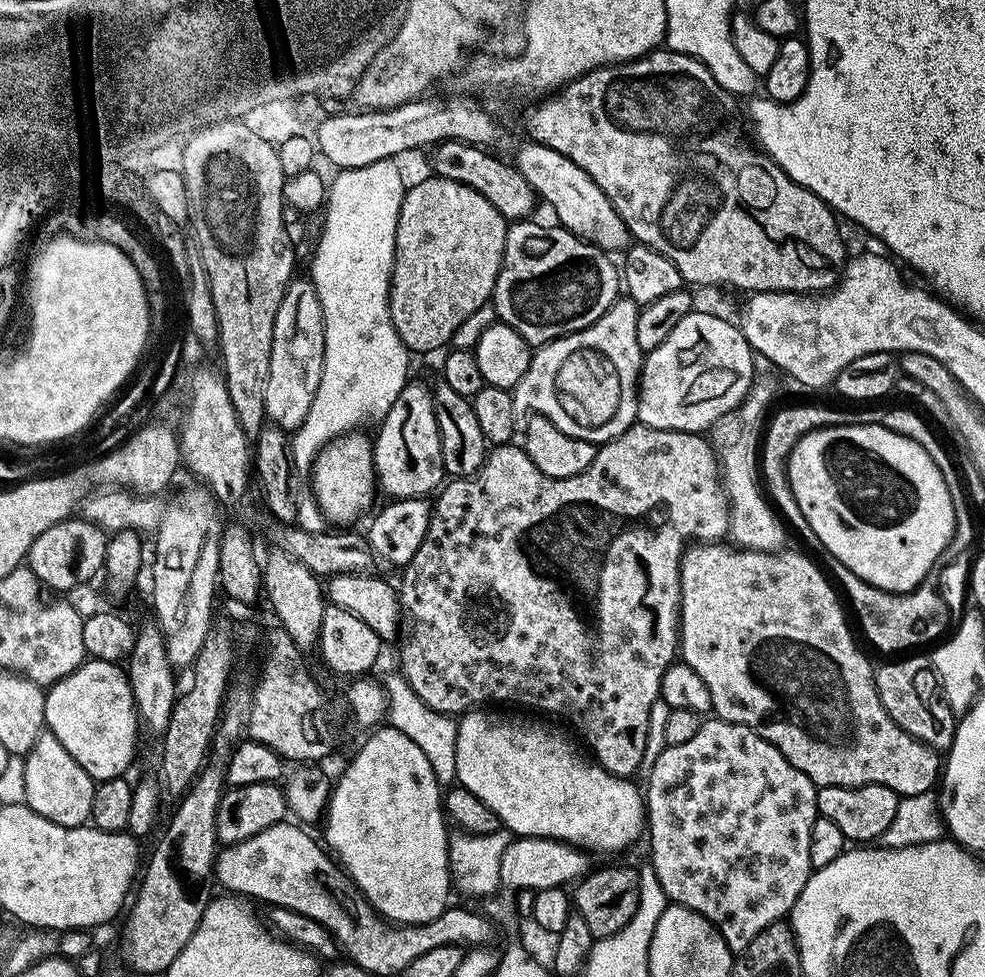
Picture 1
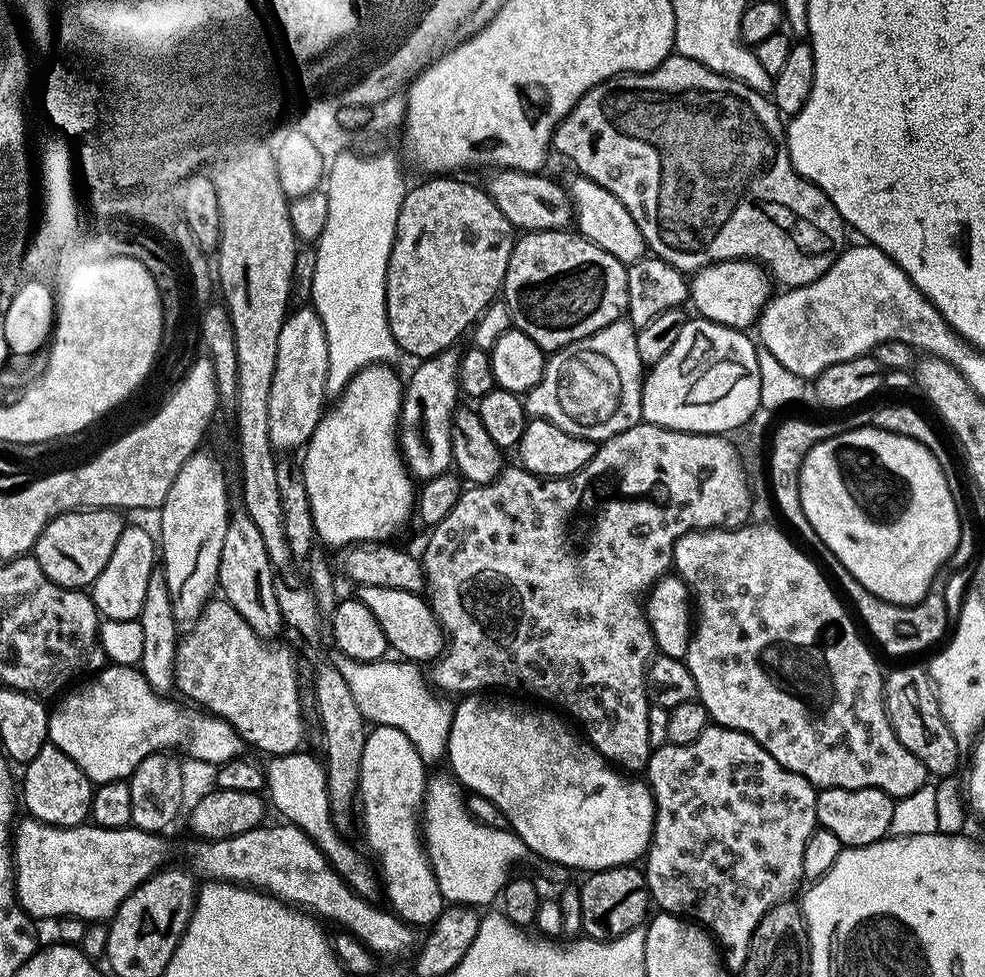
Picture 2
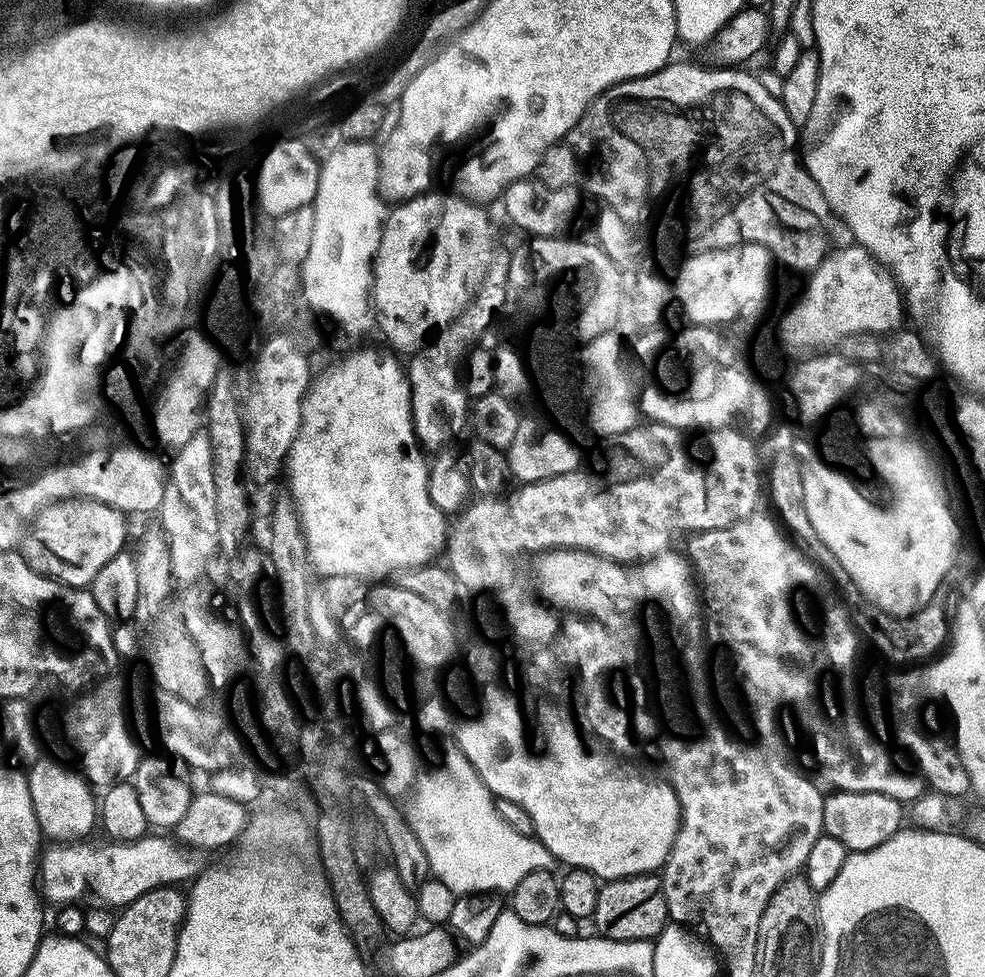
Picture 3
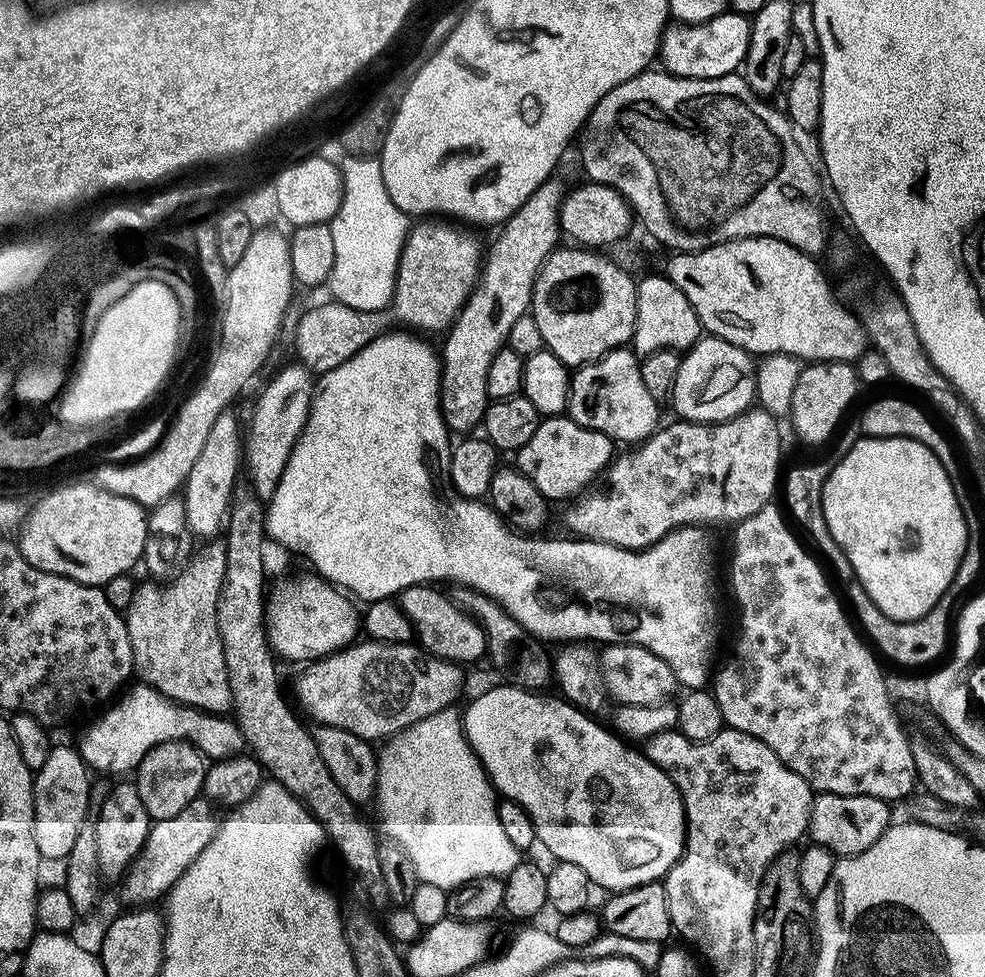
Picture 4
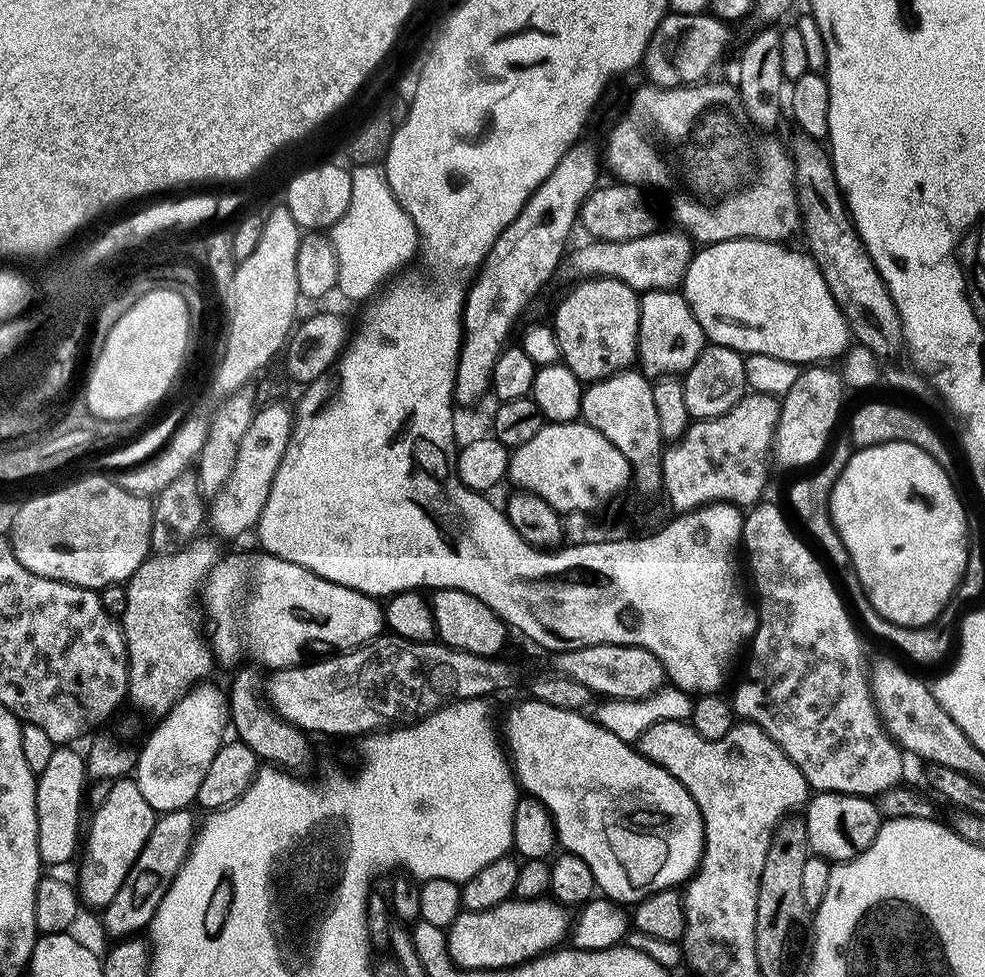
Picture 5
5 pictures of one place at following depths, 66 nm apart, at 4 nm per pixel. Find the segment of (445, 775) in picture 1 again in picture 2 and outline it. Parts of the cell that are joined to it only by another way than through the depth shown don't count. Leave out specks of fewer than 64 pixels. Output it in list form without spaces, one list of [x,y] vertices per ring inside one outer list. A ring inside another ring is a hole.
[[[385,658],[371,662],[352,662],[347,666],[350,693],[365,721],[402,730],[402,734],[406,734],[406,738],[410,738],[418,750],[425,765],[432,766],[445,759],[454,708],[451,703],[448,705],[444,701],[447,699],[443,695],[434,691],[425,673],[424,676],[420,673],[419,663],[403,658]]]

